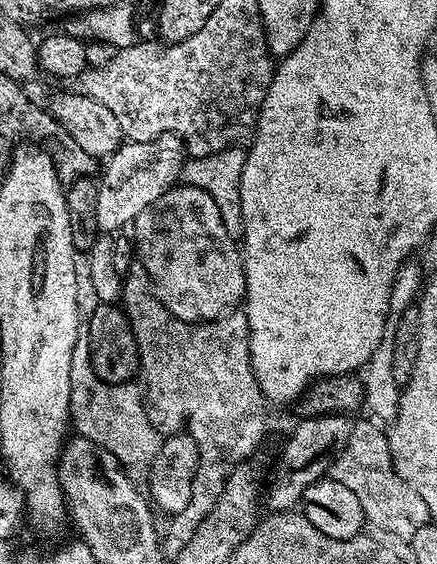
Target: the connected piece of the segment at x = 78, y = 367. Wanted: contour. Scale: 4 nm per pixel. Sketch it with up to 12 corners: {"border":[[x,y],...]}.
{"border":[[86,340],[71,360],[78,436],[117,455],[133,479],[150,470],[161,434],[142,388],[93,371]]}

